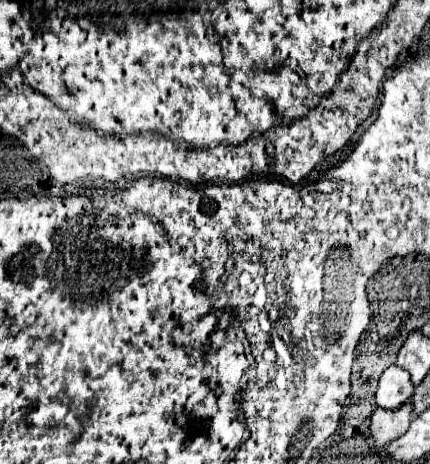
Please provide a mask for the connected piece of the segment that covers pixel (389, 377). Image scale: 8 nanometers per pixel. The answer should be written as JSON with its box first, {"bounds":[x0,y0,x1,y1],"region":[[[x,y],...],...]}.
{"bounds":[376,366,414,410],"region":[[[390,366],[382,372],[376,390],[378,406],[386,410],[394,410],[412,398],[414,386],[410,382],[410,374],[400,366]]]}

